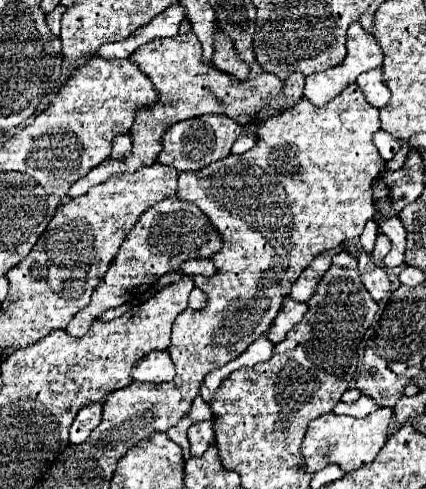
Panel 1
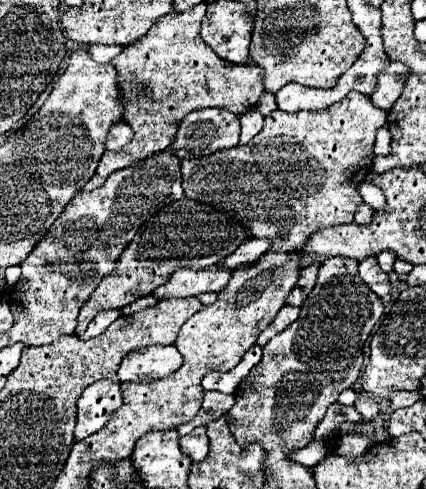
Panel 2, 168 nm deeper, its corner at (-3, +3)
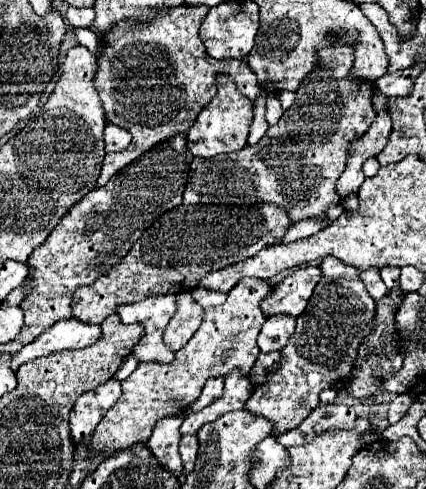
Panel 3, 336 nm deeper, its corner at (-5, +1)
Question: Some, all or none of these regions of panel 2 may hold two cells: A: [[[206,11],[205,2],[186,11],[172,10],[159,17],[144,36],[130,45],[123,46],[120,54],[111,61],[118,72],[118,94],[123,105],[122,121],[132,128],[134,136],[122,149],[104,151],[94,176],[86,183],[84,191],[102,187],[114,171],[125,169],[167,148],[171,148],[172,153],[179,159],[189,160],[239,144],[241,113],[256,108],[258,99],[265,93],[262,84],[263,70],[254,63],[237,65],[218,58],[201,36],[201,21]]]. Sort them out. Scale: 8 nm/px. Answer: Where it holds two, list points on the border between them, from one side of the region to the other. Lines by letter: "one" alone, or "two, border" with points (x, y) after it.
A: two, border (239, 115), (220, 106), (192, 110), (179, 124), (171, 147)

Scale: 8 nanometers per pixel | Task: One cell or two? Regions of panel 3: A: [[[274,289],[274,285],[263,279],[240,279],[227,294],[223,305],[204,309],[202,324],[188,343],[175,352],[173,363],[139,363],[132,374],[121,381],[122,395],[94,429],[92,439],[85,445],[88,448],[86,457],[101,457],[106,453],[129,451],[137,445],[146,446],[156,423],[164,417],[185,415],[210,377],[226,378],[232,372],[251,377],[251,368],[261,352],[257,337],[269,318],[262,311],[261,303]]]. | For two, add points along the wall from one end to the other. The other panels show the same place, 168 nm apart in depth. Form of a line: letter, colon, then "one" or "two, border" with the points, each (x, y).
A: one

